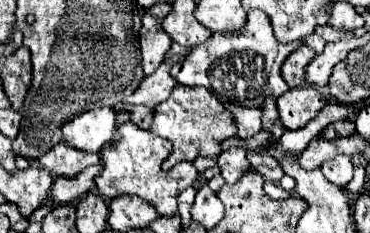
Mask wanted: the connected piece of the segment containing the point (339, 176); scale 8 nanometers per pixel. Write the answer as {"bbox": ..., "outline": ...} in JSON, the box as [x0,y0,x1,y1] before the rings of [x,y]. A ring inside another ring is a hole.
{"bbox":[320,155,354,187],"outline":[[[338,155],[332,161],[326,161],[320,169],[322,169],[324,177],[336,187],[346,187],[352,181],[352,173],[354,173],[354,165],[352,165],[350,157],[346,157],[346,155]]]}

